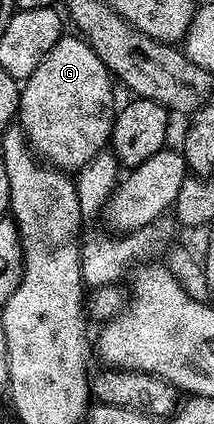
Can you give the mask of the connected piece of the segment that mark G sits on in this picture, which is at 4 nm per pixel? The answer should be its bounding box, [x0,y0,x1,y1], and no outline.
[19,34,119,173]

